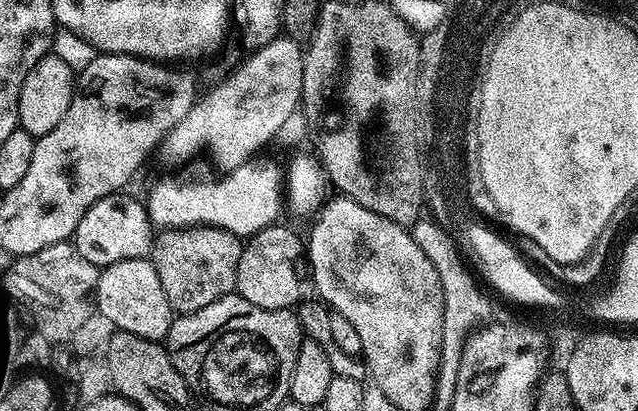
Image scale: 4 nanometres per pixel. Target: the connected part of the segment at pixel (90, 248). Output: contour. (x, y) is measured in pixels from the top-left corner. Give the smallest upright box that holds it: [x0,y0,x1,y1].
[75,194,155,266]

